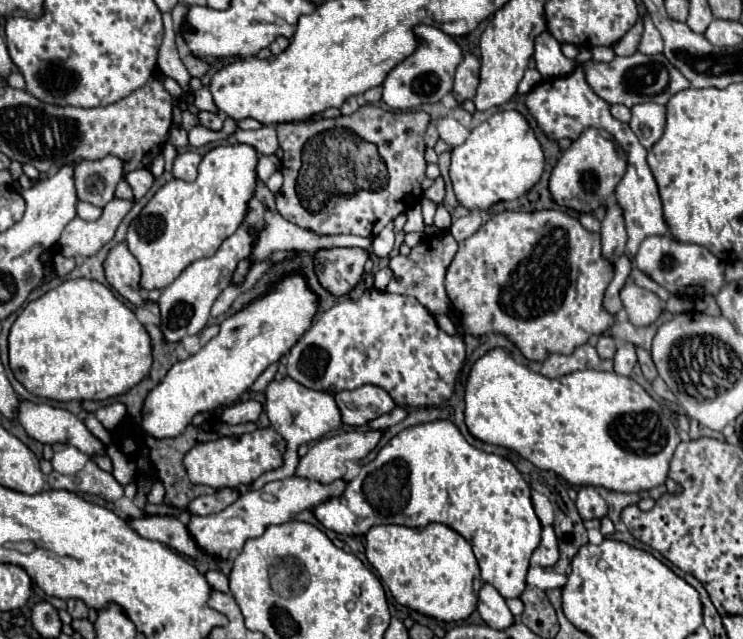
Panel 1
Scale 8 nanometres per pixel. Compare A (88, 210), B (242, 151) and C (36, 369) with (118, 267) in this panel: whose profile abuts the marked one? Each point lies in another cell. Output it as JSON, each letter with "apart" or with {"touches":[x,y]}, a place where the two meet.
{"A":"apart","B":{"touches":[137,263]},"C":{"touches":[119,296]}}

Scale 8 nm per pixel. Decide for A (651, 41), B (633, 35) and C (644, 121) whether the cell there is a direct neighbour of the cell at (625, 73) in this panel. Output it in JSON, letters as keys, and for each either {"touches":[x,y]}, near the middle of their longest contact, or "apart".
{"A":{"touches":[649,54]},"B":{"touches":[626,55]},"C":{"touches":[648,101]}}

